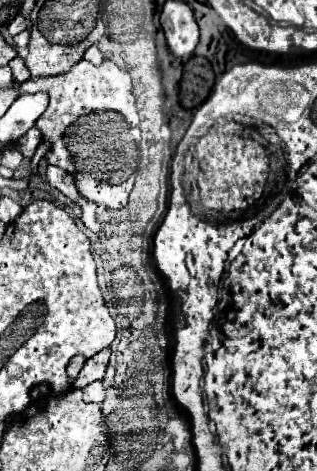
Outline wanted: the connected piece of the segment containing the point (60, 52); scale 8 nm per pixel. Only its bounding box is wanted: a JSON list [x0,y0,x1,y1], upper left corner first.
[26,22,106,78]

